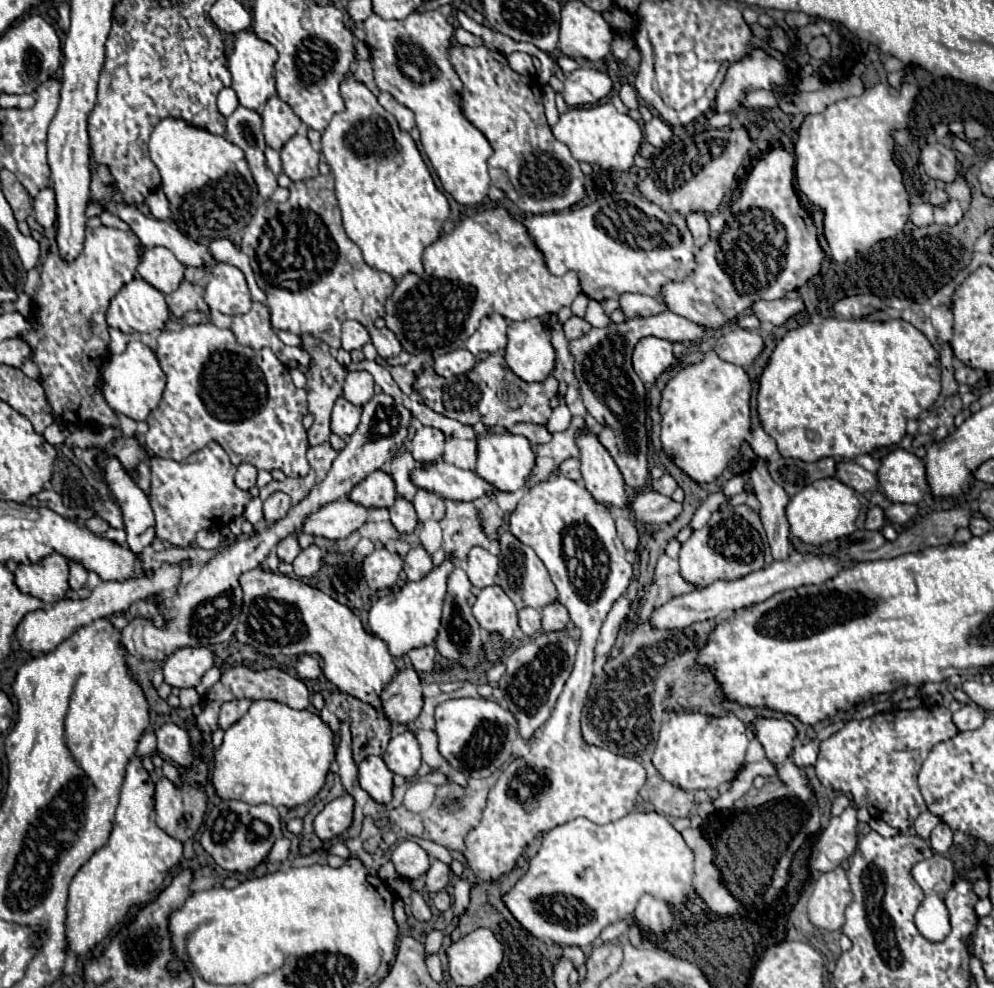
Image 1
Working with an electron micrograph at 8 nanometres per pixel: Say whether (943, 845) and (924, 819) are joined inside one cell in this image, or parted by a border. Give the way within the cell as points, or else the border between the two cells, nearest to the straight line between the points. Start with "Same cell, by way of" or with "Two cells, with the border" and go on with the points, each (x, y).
Two cells, with the border (929, 842), (932, 829), (935, 828), (935, 826), (937, 826), (939, 822), (942, 821)

